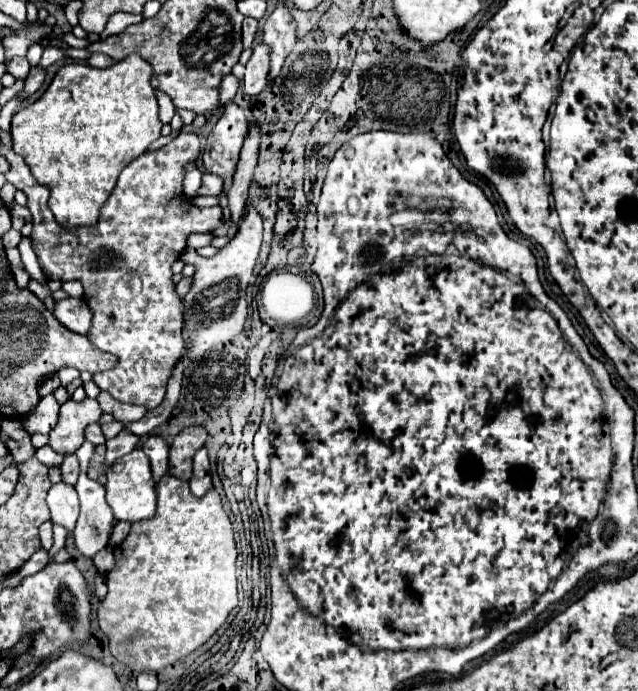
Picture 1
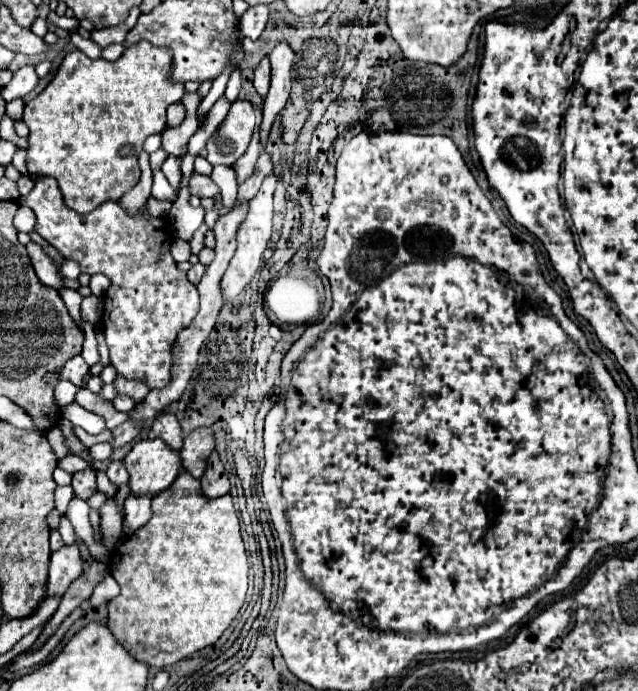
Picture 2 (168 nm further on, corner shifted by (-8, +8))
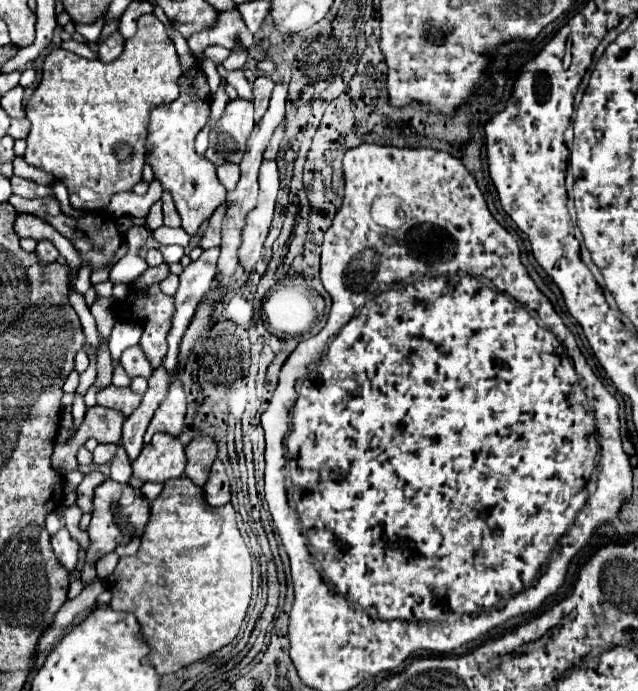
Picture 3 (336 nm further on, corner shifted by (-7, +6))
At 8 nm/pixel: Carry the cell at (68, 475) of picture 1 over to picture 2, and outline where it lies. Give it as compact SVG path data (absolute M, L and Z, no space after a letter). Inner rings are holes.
M87 468L83 472L73 474L71 486L73 486L77 498L81 496L83 500L89 500L89 494L95 492L95 470L93 468Z

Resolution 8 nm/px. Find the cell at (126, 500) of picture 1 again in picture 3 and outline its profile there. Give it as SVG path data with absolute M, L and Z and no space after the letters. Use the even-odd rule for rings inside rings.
M156 434L132 462L132 474L144 482L164 484L166 480L180 478L184 466L186 456L182 442L168 434Z

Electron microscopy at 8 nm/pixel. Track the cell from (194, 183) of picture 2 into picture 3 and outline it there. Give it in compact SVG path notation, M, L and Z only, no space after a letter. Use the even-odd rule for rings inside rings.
M200 70L180 76L180 96L164 104L150 114L148 126L148 148L150 156L146 162L152 166L156 178L162 182L164 190L170 190L176 210L182 216L182 228L188 234L196 234L200 224L212 216L212 212L226 200L226 190L216 178L216 166L206 158L198 156L194 150L194 138L204 128L210 116L210 90L206 76Z

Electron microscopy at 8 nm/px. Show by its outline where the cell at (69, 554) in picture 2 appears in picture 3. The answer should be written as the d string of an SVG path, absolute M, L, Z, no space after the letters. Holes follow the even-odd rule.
M62 528L58 534L52 536L52 548L54 548L54 554L58 558L58 562L68 570L68 572L74 572L76 568L76 556L78 556L78 544L76 540L72 540L68 536L68 530Z

